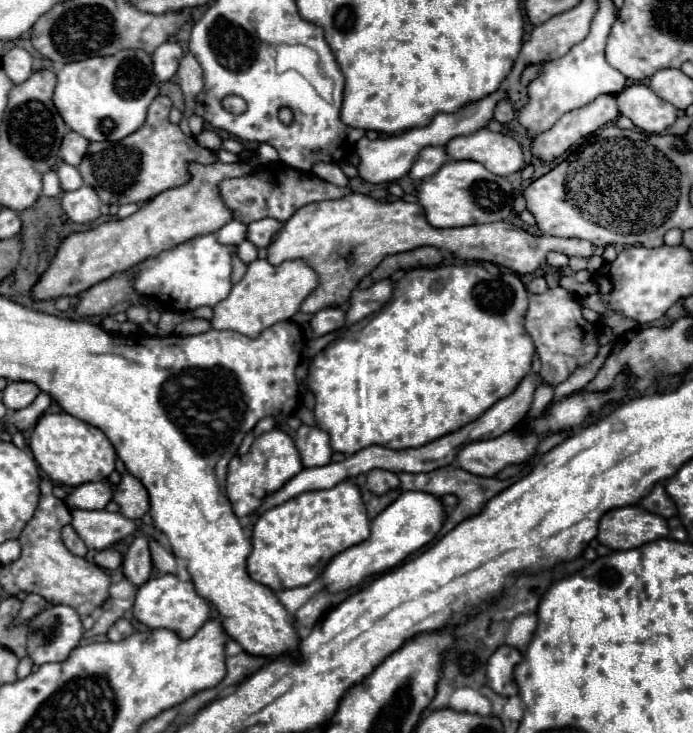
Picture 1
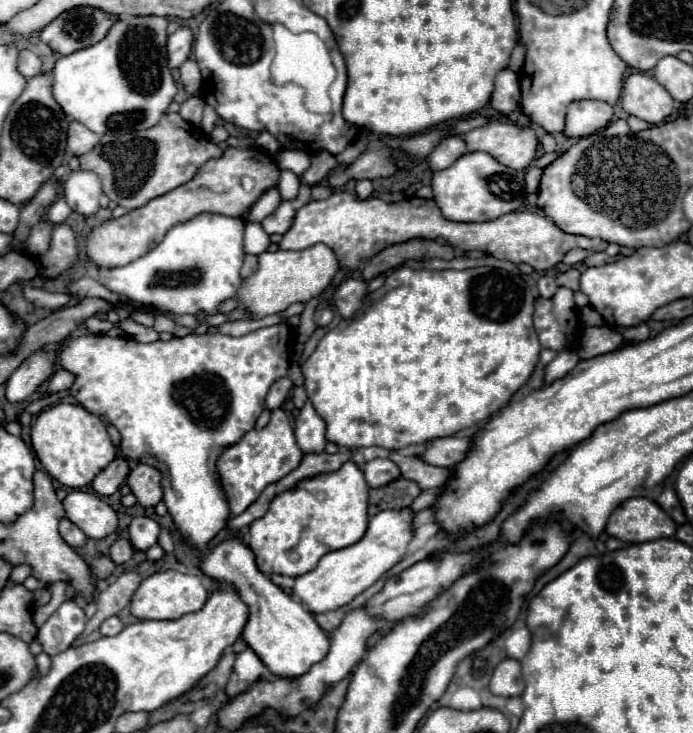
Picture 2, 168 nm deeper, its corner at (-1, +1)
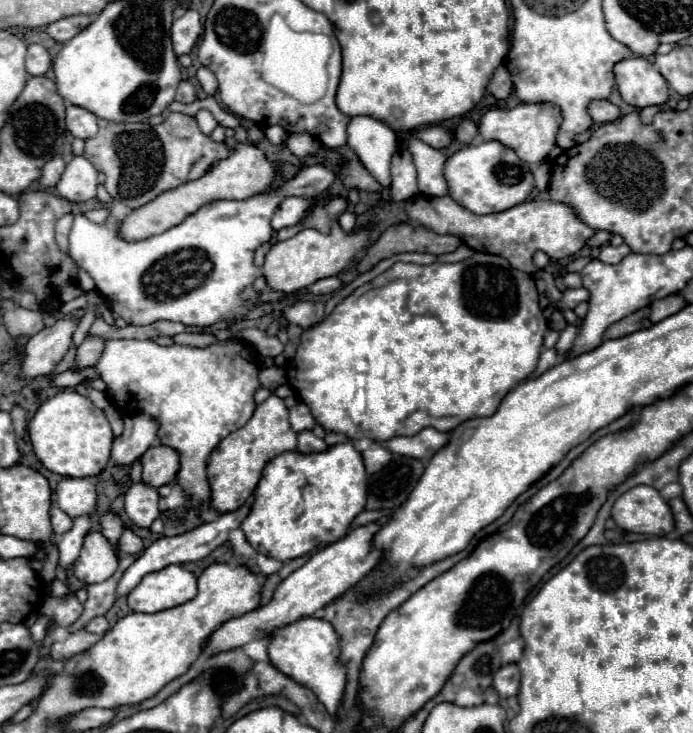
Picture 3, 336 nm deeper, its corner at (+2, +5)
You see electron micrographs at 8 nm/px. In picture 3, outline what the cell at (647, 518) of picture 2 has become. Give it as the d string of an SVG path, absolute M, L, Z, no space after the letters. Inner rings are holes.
M648 485L622 493L612 505L612 519L620 529L644 535L666 535L674 529L670 505Z

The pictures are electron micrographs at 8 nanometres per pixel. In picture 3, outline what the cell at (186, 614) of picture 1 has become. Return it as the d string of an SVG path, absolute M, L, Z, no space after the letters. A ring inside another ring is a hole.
M168 565L162 571L148 573L128 595L128 605L138 613L158 613L192 601L198 593L194 573L182 565Z

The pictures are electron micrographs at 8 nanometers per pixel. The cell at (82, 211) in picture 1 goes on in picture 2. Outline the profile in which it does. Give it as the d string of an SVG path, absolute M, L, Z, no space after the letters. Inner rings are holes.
M71 171L67 181L63 183L63 195L67 205L89 217L99 211L99 195L101 195L101 179L93 171Z

